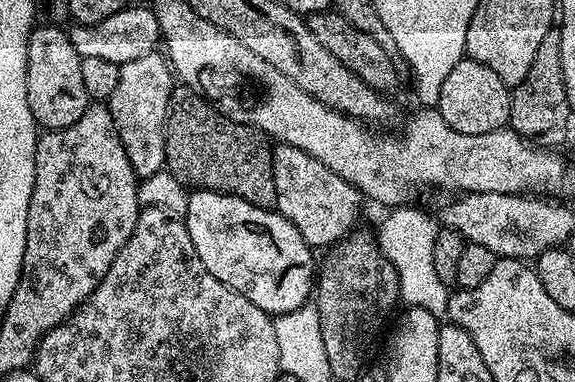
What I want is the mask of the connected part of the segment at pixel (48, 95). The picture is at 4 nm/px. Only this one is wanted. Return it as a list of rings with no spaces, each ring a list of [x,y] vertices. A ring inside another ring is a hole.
[[[38,25],[31,31],[28,41],[28,109],[32,109],[34,122],[46,131],[59,131],[80,121],[80,117],[92,103],[84,89],[84,80],[80,73],[82,59],[76,53],[69,34],[62,30],[58,25]]]

